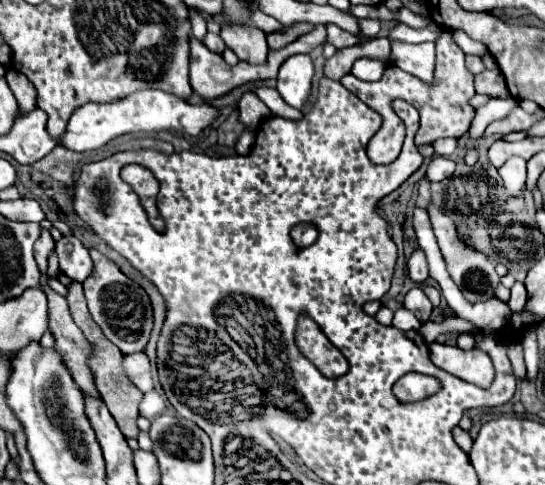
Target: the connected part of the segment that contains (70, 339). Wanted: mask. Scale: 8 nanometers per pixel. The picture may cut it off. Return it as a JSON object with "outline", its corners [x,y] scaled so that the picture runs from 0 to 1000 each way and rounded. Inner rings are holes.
{"outline":[[[81,592],[88,608],[88,633],[92,633],[92,670],[88,678],[103,695],[103,720],[114,724],[117,748],[132,765],[132,777],[139,781],[143,798],[165,814],[183,823],[183,810],[172,794],[169,765],[161,761],[161,740],[169,736],[169,711],[147,687],[147,674],[132,662],[132,649],[125,645],[125,621],[121,612],[106,608],[92,592]]]}

